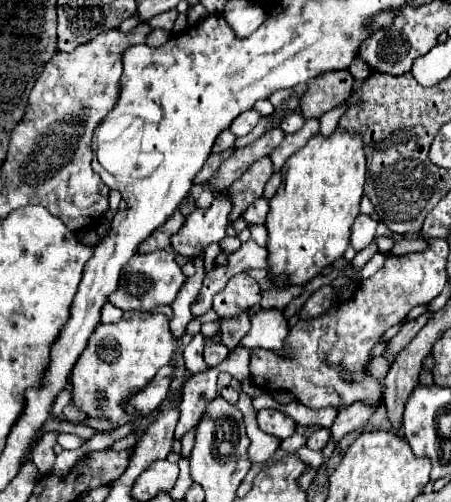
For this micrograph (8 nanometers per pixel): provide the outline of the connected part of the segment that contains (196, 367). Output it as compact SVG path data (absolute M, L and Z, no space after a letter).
M201 333L195 335L193 341L185 347L183 359L185 359L185 369L189 371L189 375L197 375L209 369L209 365L203 361L203 335Z

